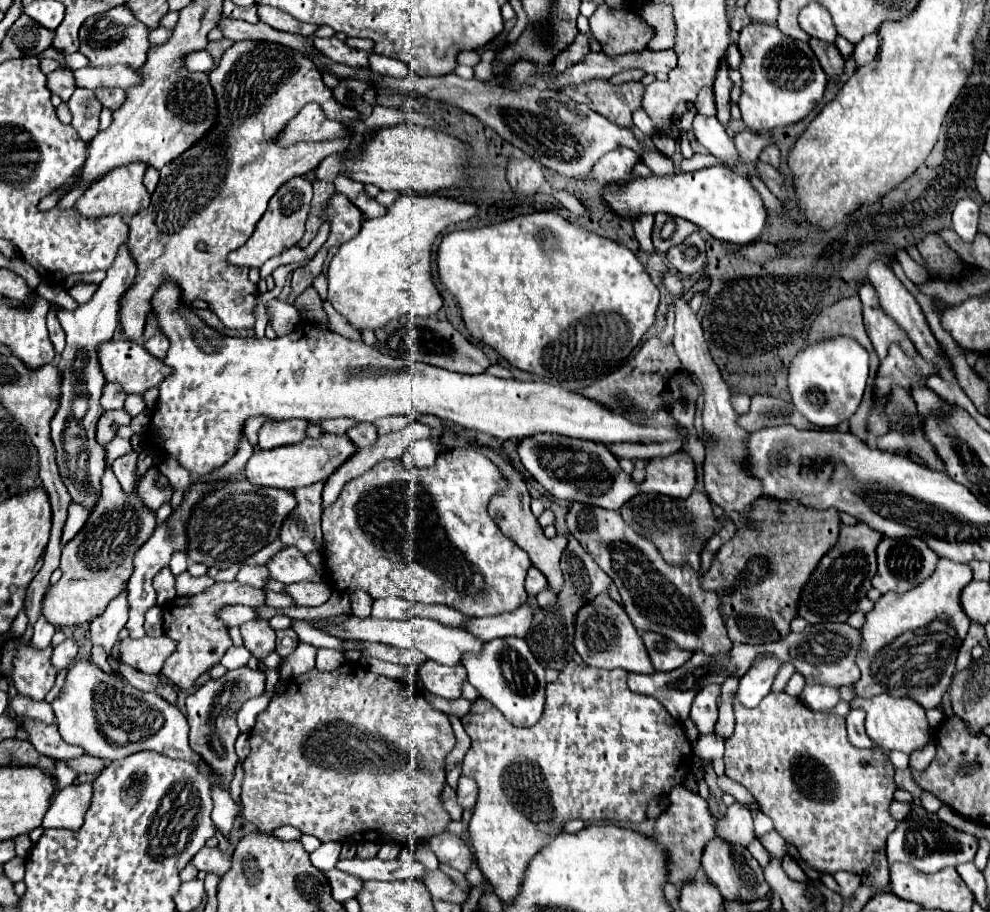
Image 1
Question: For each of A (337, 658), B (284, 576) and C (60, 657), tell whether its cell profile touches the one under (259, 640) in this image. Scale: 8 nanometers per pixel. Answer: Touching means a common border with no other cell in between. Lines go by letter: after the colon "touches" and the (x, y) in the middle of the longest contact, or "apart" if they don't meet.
A: apart
B: apart
C: apart

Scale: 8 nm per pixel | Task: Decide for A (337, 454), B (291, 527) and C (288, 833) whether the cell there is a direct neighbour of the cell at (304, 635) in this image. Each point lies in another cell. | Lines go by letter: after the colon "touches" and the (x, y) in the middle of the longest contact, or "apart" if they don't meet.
A: apart
B: apart
C: apart

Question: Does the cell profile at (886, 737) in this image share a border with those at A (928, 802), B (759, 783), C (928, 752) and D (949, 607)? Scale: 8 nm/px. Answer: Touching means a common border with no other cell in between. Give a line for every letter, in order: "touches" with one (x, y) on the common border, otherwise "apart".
A: apart
B: touches (881, 747)
C: touches (922, 748)
D: touches (894, 696)

